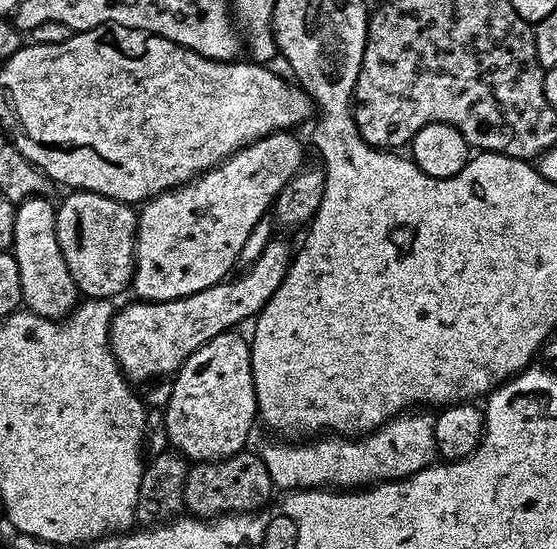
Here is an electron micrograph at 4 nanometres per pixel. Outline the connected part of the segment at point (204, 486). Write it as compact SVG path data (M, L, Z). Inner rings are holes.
M250 449L237 451L227 459L213 459L210 463L195 462L186 472L184 481L185 510L191 516L199 519L216 519L220 515L240 515L243 513L254 513L267 506L275 494L276 488L272 477L268 477L268 465L264 465L261 454L250 452Z

